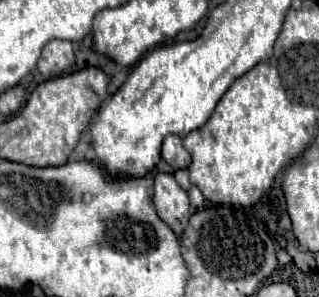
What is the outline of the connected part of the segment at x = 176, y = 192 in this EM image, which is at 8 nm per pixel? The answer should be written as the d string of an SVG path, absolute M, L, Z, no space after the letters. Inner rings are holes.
M157 173L153 203L157 207L157 215L169 225L169 229L177 237L181 237L191 217L189 197L171 173Z

